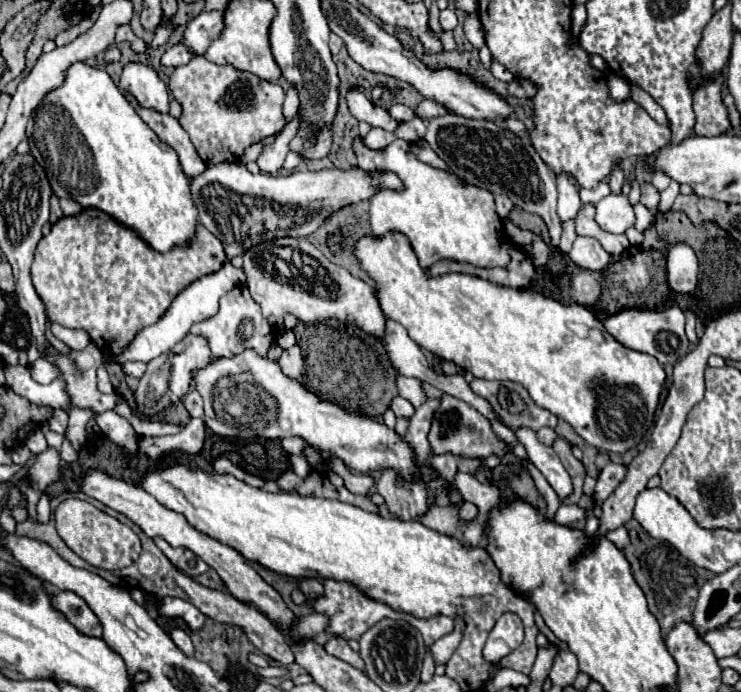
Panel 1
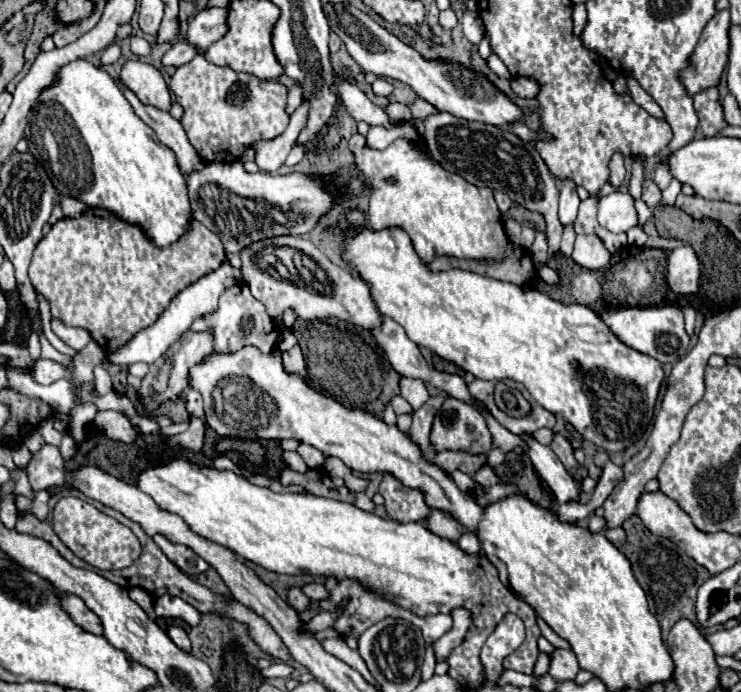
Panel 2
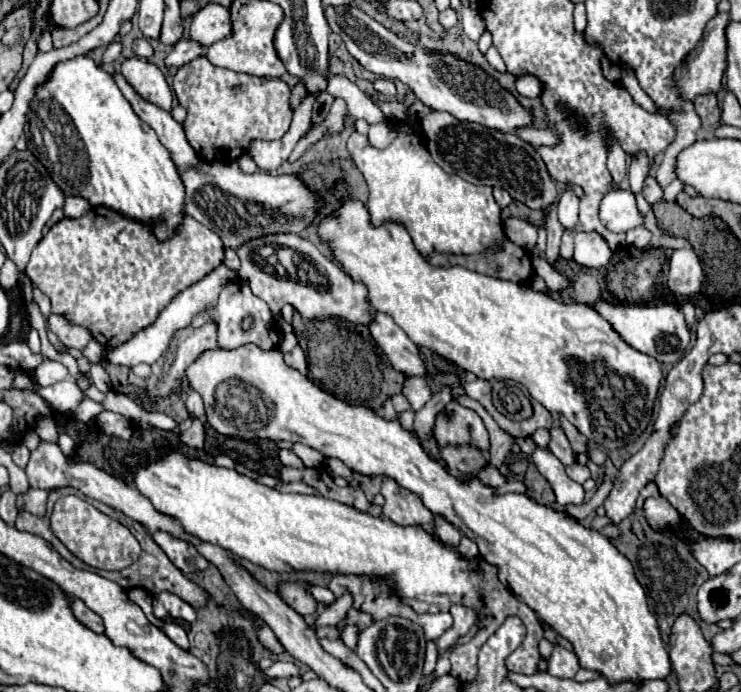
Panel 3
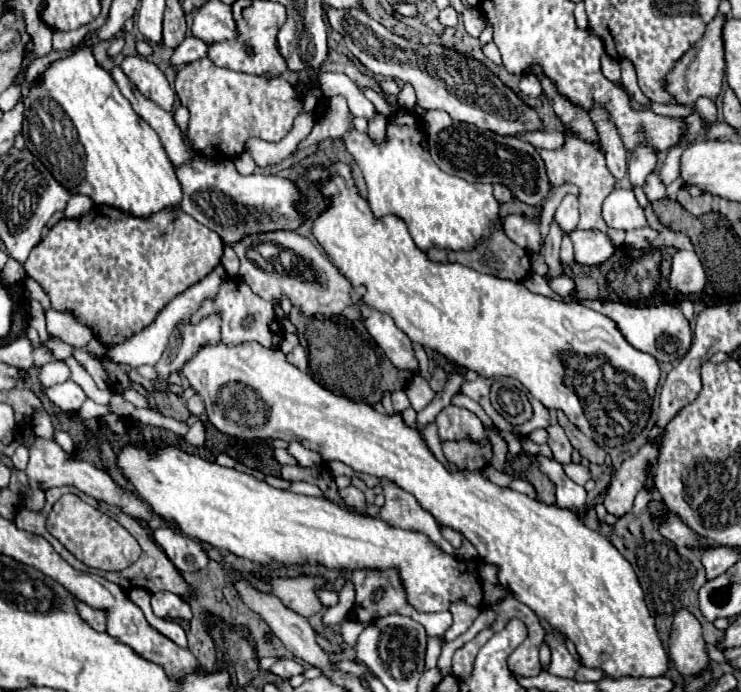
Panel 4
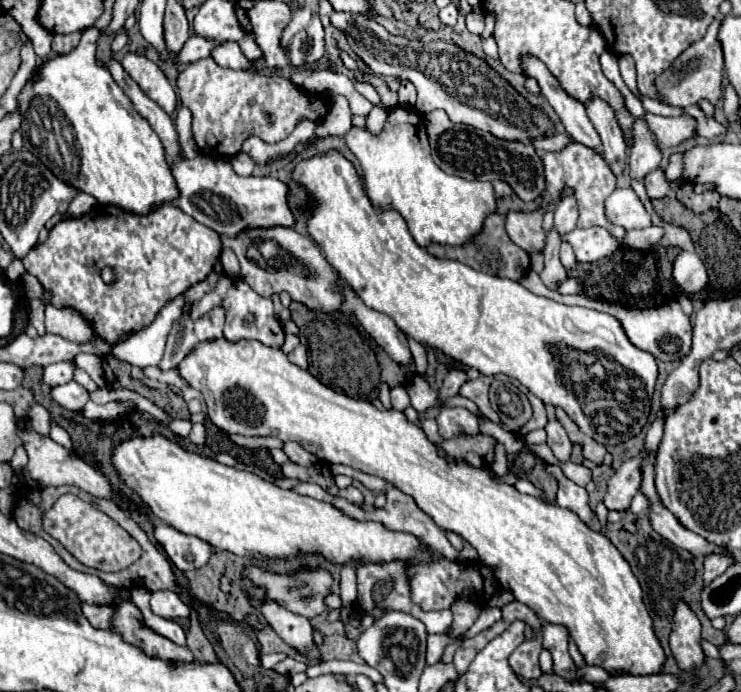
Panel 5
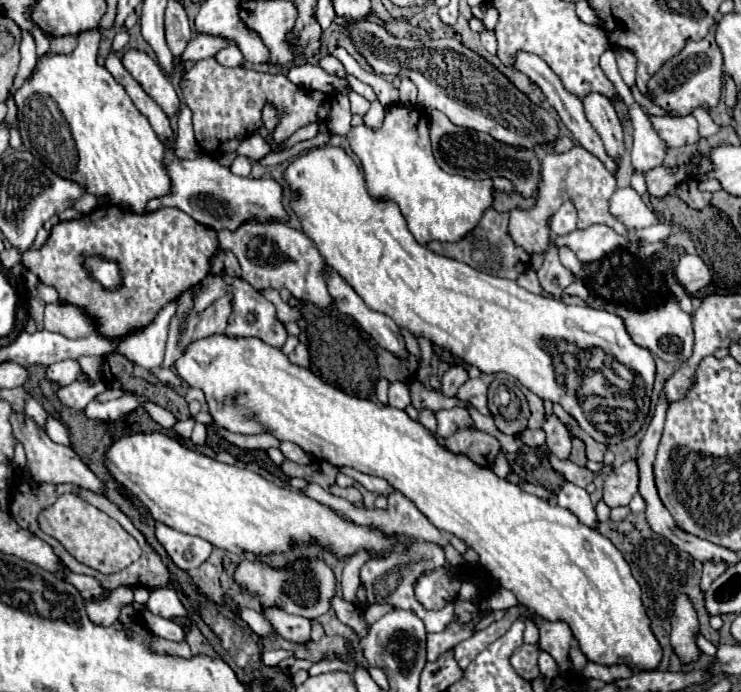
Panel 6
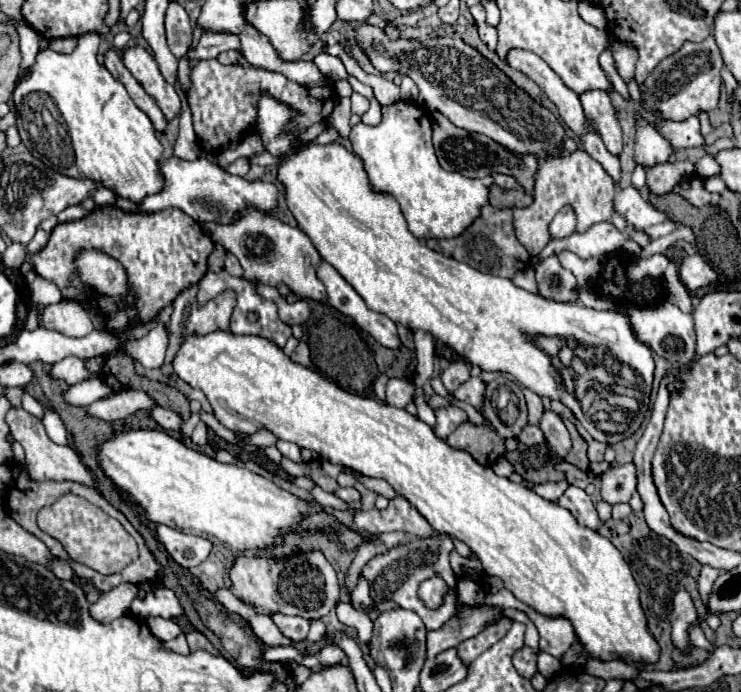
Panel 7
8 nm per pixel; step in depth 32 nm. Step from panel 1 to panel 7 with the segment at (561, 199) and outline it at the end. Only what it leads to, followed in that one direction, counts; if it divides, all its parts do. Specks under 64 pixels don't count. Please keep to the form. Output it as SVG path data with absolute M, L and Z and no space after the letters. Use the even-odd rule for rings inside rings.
M568 206L562 208L562 210L552 218L548 230L550 230L550 236L552 236L552 238L566 238L566 236L570 236L570 234L576 230L576 216L574 216L574 212L572 212Z

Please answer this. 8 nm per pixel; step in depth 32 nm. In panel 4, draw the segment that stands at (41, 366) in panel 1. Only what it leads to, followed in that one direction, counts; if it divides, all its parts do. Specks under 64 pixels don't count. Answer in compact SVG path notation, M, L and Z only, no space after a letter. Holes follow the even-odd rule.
M54 362L54 364L44 364L40 368L40 382L44 386L54 386L70 380L70 368L64 362Z

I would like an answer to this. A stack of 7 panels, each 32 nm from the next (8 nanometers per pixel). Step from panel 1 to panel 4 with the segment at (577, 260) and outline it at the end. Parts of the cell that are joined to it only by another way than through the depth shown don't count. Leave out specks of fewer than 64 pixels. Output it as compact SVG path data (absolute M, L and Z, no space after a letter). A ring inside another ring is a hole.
M572 230L570 240L574 244L574 254L576 254L576 262L580 264L600 264L604 260L608 260L616 246L612 244L612 240L608 240L606 232L600 230Z

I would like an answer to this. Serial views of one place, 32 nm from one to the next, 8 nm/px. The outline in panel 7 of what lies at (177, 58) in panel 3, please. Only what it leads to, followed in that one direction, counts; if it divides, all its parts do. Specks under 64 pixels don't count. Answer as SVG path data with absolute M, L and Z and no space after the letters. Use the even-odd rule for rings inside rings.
M206 32L202 34L198 48L188 50L188 56L194 60L210 60L210 58L218 58L220 52L228 52L228 50L236 50L240 52L240 38L232 36L230 32Z

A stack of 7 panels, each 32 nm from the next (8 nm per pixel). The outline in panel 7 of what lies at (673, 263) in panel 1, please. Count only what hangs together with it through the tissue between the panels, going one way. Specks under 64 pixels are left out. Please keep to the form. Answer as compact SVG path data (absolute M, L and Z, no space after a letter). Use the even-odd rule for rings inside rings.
M700 254L686 256L682 260L678 272L680 272L680 278L686 284L686 288L692 290L692 292L718 280L718 272Z

